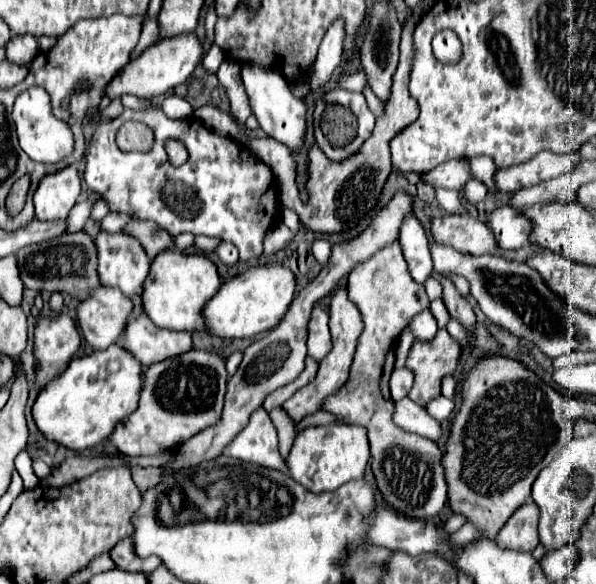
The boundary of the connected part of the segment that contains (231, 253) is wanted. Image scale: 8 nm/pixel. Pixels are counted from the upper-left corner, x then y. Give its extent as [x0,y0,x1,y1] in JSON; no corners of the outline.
[215,243,239,265]

